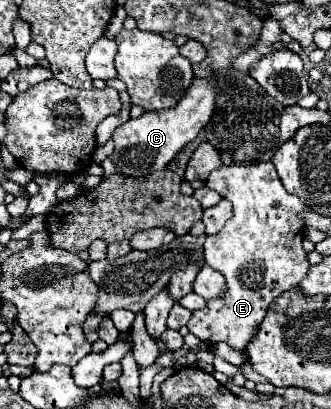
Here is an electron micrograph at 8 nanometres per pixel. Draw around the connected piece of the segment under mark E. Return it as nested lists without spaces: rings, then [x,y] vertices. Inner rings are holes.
[[[272,163],[248,167],[224,165],[210,173],[206,187],[218,191],[234,205],[234,217],[220,233],[204,241],[206,263],[226,277],[228,289],[222,299],[208,301],[204,309],[192,313],[188,331],[204,343],[214,345],[224,341],[232,349],[244,351],[250,343],[252,329],[264,319],[270,303],[284,291],[296,287],[310,269],[302,247],[304,227],[300,227],[300,219],[296,219],[296,213],[308,211],[308,207],[282,187]]]

